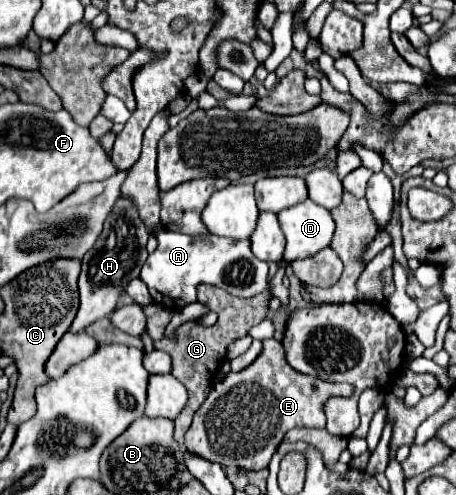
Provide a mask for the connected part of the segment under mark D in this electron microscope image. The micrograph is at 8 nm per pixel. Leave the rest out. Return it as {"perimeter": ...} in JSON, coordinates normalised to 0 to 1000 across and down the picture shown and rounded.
{"perimeter":[[[671,402],[645,418],[610,430],[614,459],[627,475],[623,523],[671,523],[719,499],[732,475],[732,446],[724,426]]]}

